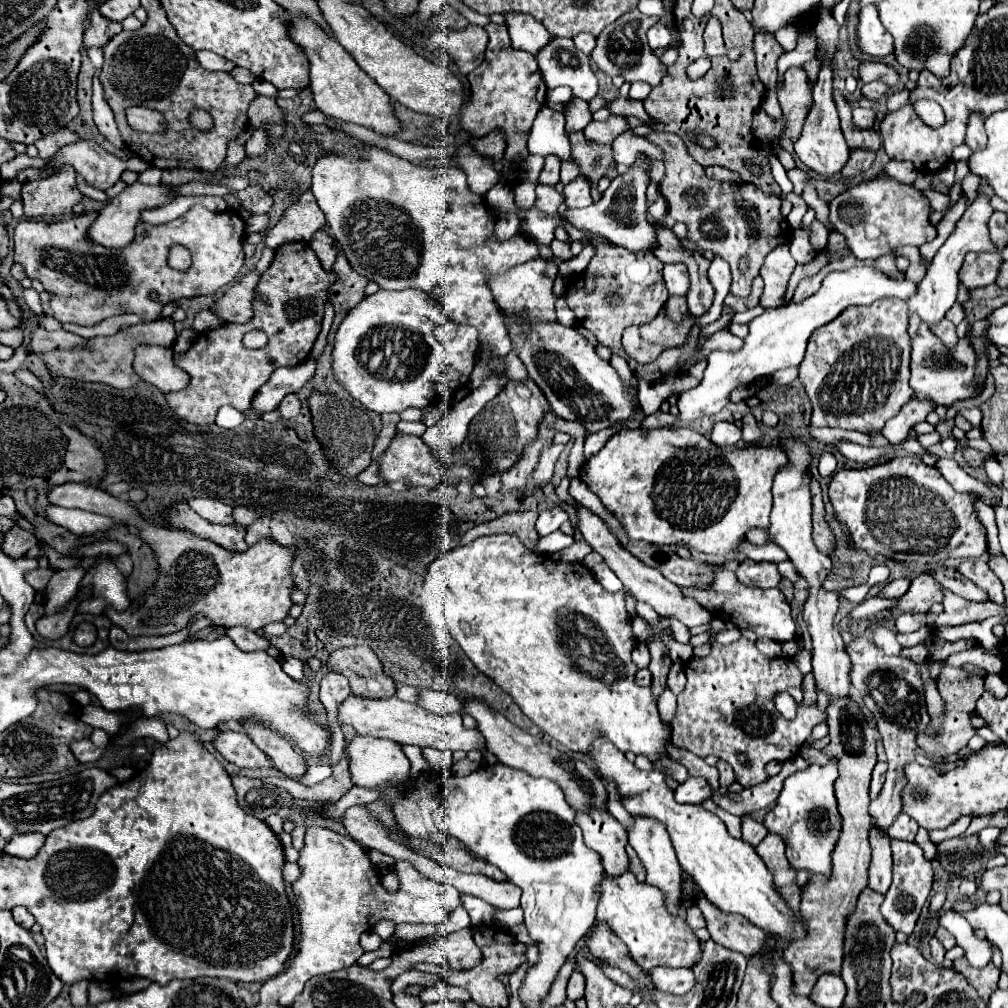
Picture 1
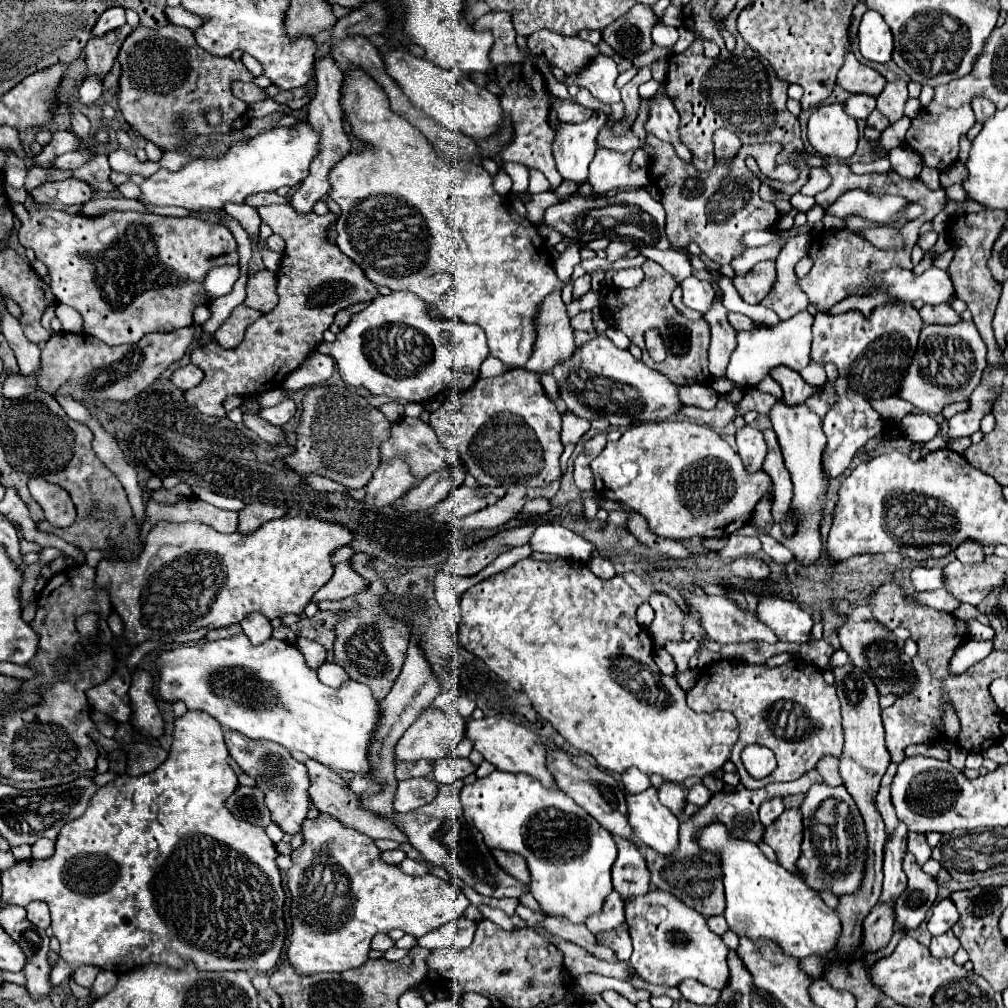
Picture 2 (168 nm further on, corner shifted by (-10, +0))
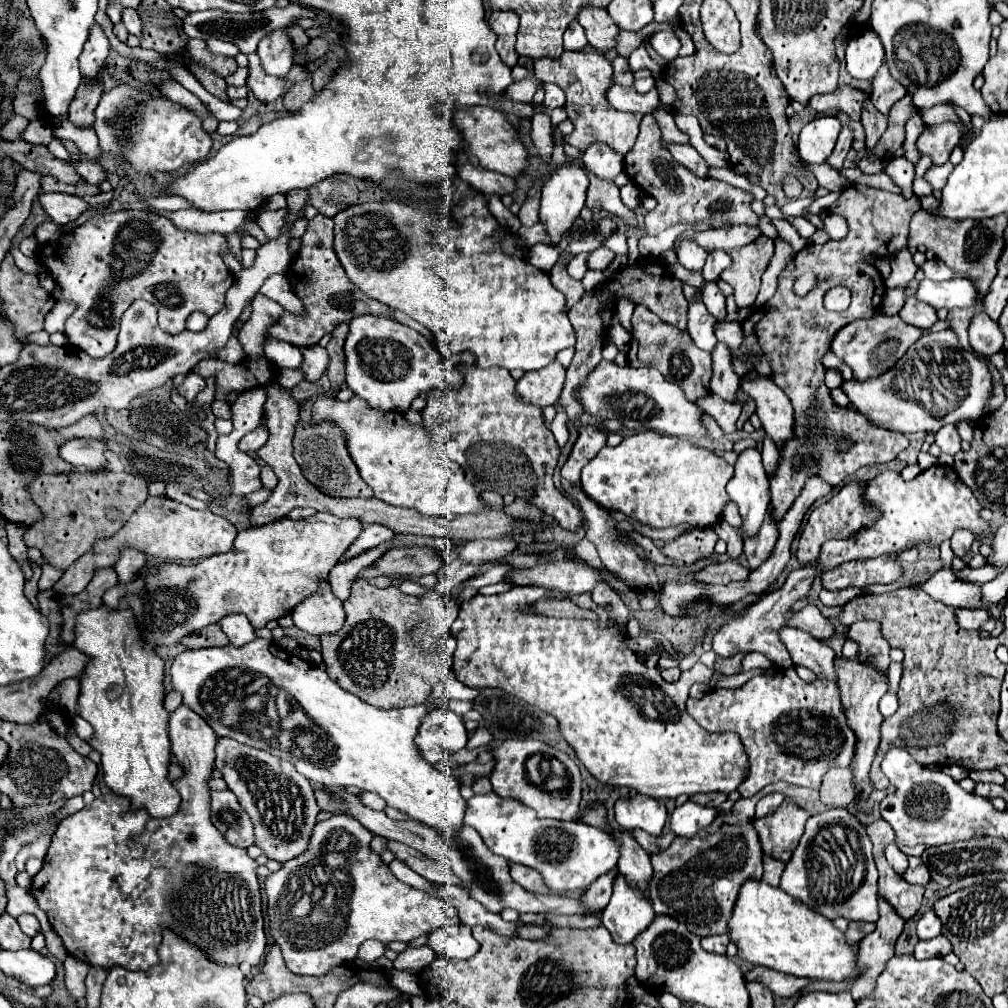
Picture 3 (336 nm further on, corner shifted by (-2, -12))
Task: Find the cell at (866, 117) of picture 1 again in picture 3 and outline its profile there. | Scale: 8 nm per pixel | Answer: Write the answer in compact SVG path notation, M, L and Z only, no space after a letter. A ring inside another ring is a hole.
M886 64L880 66L876 76L872 78L872 102L882 112L888 114L892 104L898 102L902 96L906 96L906 88L892 78Z

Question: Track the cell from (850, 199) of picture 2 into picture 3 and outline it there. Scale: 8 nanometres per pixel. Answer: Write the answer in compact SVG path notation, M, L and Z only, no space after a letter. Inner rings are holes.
M796 216L796 218L788 218L788 222L798 230L798 234L802 236L802 238L810 238L815 232L816 228L811 222L808 222L806 218L802 218L802 216Z

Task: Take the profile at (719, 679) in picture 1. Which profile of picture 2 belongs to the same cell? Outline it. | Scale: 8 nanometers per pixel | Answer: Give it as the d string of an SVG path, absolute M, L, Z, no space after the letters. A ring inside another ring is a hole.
M792 658L776 668L738 660L712 662L700 670L698 682L686 692L686 702L694 712L728 710L736 716L740 736L730 750L730 760L736 764L740 780L748 790L756 790L772 782L796 780L802 772L816 768L816 762L822 756L840 756L844 746L836 688L826 684L820 670L802 658ZM746 744L770 748L778 760L778 768L770 776L754 780L740 762L740 752Z

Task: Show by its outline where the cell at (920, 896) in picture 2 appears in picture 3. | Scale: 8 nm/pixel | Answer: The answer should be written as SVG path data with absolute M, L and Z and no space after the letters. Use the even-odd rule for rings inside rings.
M894 842L886 846L884 856L886 856L888 864L890 864L898 874L902 874L902 872L908 868L908 856L906 856L906 854L902 854Z

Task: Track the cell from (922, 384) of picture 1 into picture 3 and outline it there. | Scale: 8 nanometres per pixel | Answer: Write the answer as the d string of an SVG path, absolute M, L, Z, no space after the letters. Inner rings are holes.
M942 330L942 332L934 332L934 334L924 334L914 348L910 348L906 352L906 356L902 356L902 360L898 360L898 366L894 366L888 374L880 374L876 378L868 378L864 382L852 378L846 380L842 384L844 392L850 398L850 404L876 428L886 428L886 430L894 430L894 432L938 432L942 426L946 424L958 424L962 420L974 420L980 418L984 414L984 408L990 400L990 396L994 394L994 384L992 384L992 374L986 366L986 362L982 362L976 354L958 348L958 338L952 336L954 332L950 330Z

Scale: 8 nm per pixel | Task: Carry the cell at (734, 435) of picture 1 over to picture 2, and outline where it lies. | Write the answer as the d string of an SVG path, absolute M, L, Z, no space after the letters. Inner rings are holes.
M744 426L736 430L736 444L738 444L738 454L744 462L744 466L750 472L756 472L762 468L762 460L766 456L766 442L760 430L752 426Z

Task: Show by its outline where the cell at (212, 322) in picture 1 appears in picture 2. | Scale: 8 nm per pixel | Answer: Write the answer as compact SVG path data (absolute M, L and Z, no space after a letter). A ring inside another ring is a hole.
M236 306L232 310L232 314L228 316L228 320L214 332L216 342L220 342L226 348L232 348L234 344L240 344L244 340L244 332L246 328L256 322L262 316L262 312L246 308L246 306Z

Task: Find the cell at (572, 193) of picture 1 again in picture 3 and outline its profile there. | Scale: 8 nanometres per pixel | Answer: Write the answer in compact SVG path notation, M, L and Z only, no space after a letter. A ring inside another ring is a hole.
M592 144L590 148L584 150L584 164L586 168L600 176L600 178L608 178L614 180L614 176L618 176L618 172L622 172L622 156L614 152L614 148L610 148L608 144Z

